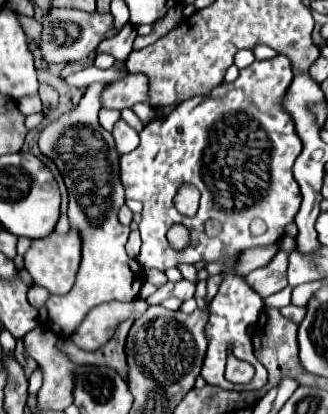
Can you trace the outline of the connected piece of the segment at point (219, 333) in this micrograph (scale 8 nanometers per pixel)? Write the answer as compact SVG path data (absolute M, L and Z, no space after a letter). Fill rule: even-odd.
M229 274L225 278L225 282L219 286L217 296L209 302L209 322L205 326L207 354L205 354L205 362L203 362L203 370L201 370L201 376L207 384L219 386L219 388L225 388L225 390L259 390L267 384L267 370L255 358L251 338L247 336L247 326L251 322L257 322L261 310L263 310L263 300L259 298L259 294L255 294L241 276ZM229 346L231 346L231 352L229 352ZM227 354L233 354L237 360L249 362L255 368L255 376L249 384L233 384L229 380L225 380L223 372L225 372Z

